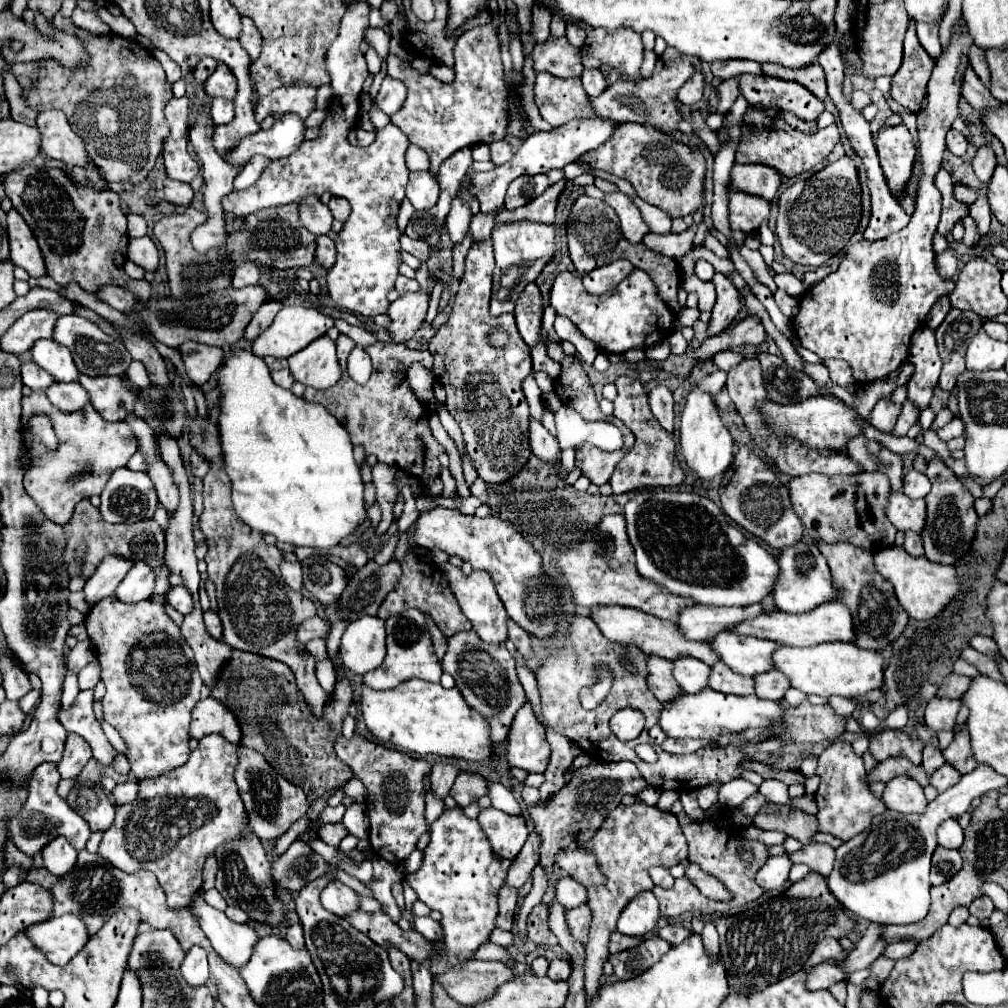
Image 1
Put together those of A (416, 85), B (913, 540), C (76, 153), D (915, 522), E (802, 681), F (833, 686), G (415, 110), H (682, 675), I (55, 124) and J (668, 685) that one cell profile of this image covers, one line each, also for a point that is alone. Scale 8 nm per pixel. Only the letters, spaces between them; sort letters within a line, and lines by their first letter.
A G
B
C I
D
E F
H
J

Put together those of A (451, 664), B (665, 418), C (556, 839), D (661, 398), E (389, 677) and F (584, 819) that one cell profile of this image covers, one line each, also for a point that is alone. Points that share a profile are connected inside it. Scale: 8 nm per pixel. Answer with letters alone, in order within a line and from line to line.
A
B D
C F
E

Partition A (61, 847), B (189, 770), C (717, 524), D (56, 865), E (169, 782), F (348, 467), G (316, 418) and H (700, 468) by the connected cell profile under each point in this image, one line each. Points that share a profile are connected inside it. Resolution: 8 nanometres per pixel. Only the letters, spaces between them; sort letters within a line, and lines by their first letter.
A D
B E
C
F G
H

